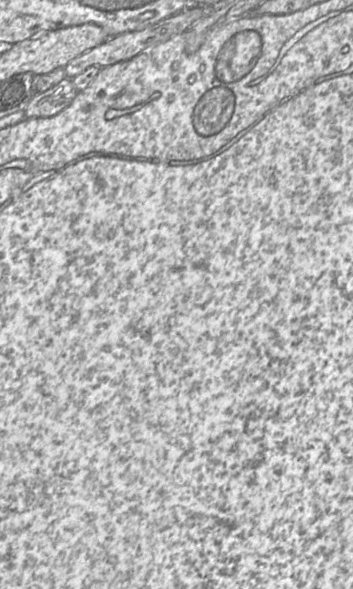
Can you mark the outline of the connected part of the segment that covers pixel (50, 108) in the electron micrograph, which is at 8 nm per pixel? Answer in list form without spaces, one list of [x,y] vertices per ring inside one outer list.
[[[65,78],[47,91],[34,95],[24,114],[26,119],[50,118],[67,108],[74,100],[78,91],[72,78]]]

